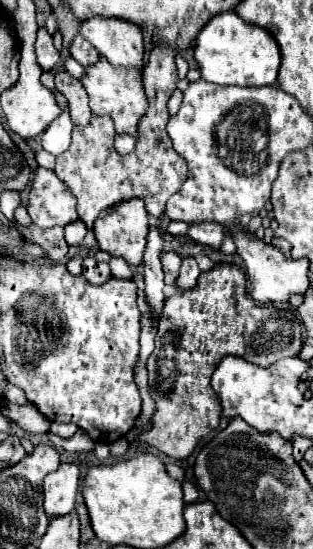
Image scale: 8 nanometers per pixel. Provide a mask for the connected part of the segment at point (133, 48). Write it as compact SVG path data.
M88 18L82 22L80 34L114 66L142 66L144 42L142 32L122 18Z

